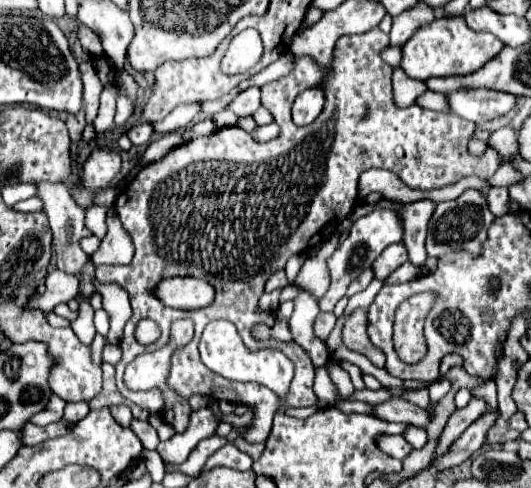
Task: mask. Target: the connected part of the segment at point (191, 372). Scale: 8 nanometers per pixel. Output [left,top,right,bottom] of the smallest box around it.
[95,28,503,442]

